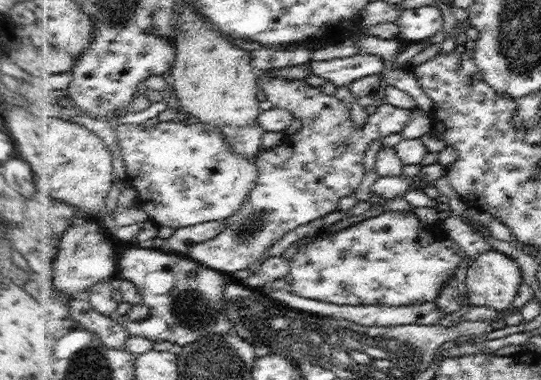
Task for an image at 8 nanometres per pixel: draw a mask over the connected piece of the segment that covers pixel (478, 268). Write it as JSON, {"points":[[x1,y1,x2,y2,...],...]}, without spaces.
{"points":[[489,250,473,259,467,272,467,287,469,303,472,306,492,308,497,312,504,312,511,308,517,288,523,282,521,270,511,256,497,250]]}

